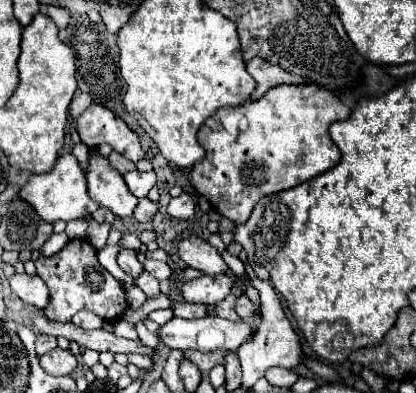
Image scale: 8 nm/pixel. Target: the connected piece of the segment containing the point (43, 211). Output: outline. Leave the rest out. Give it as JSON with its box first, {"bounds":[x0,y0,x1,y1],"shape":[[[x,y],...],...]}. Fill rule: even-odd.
{"bounds":[19,154,99,224],"shape":[[[73,154],[59,156],[53,170],[45,172],[45,174],[31,174],[29,182],[19,190],[19,198],[29,202],[29,206],[33,206],[33,210],[37,210],[37,214],[41,218],[45,218],[45,222],[51,222],[51,224],[57,220],[69,222],[69,220],[85,218],[99,208],[87,194],[85,174],[79,168]]]}

